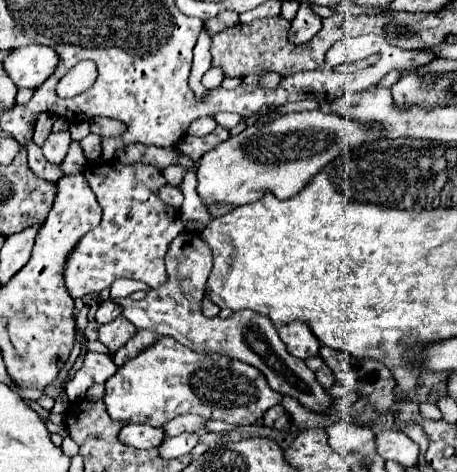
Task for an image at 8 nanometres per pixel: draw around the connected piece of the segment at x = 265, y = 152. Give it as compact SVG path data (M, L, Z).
M290 112L270 124L248 126L238 136L230 136L206 152L196 168L196 190L204 204L248 204L256 202L264 192L272 192L278 198L292 198L344 150L358 148L376 138L384 138L384 134L380 130L364 130L364 126L356 126L356 122L348 122L348 118L332 112Z

